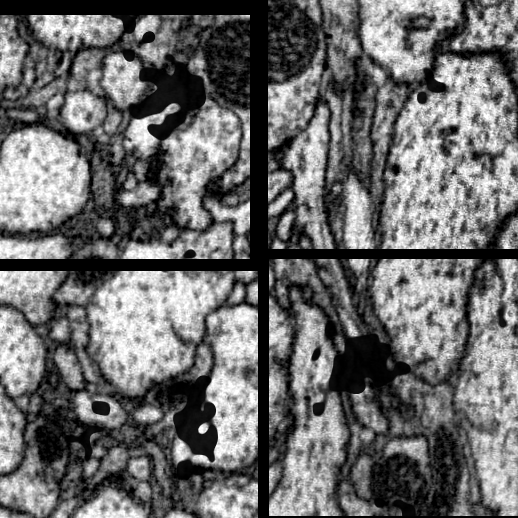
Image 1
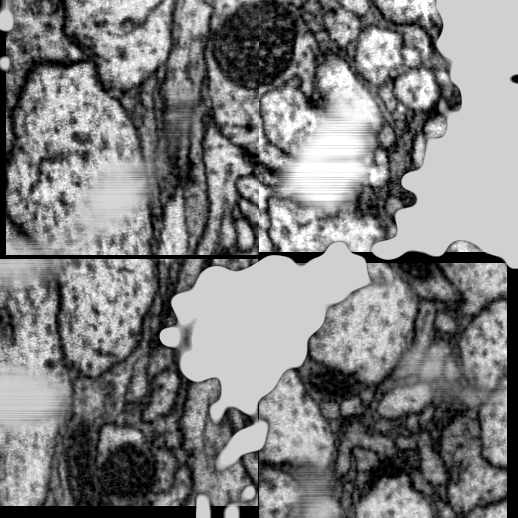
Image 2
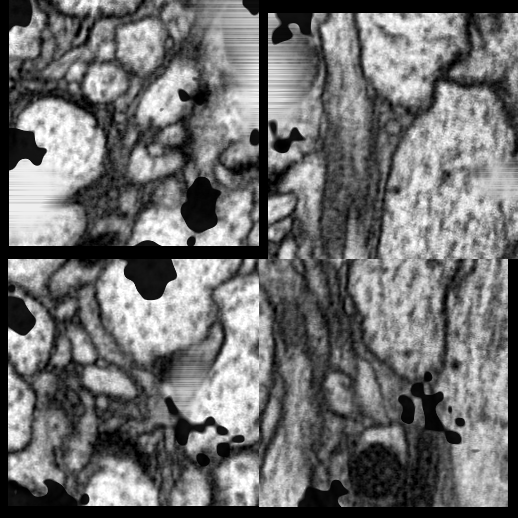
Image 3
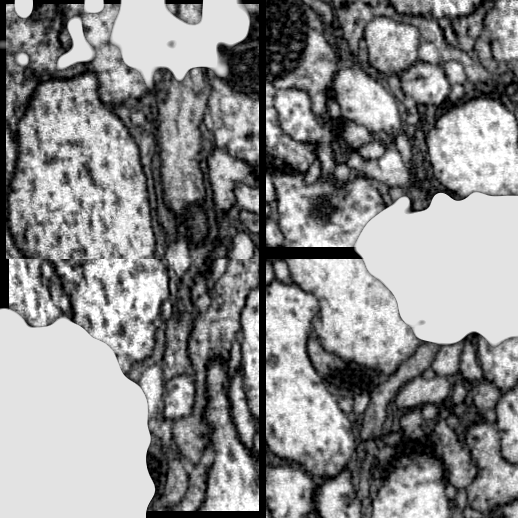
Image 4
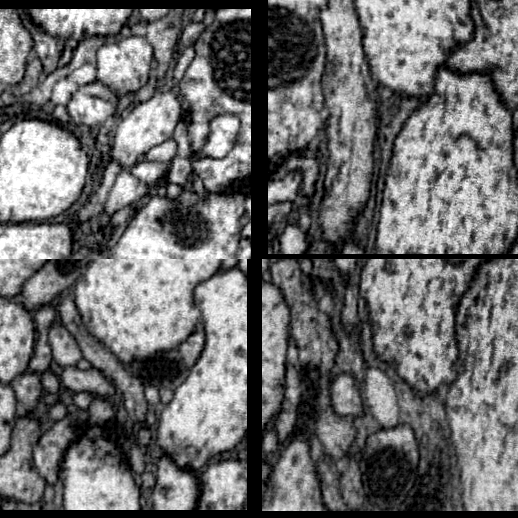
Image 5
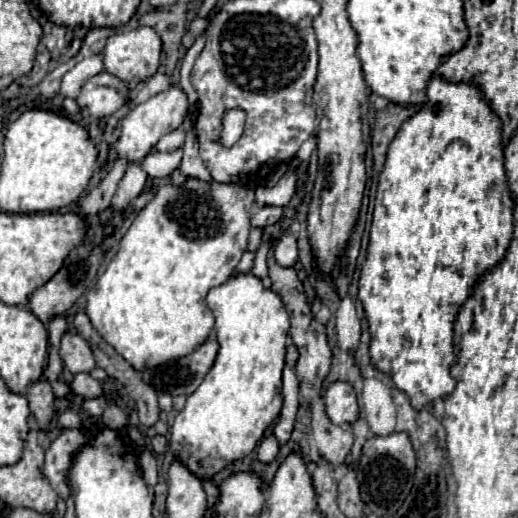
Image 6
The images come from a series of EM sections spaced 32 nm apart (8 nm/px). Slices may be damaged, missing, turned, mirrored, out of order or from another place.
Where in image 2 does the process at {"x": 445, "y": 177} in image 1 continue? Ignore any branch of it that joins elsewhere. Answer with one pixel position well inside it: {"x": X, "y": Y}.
{"x": 76, "y": 182}

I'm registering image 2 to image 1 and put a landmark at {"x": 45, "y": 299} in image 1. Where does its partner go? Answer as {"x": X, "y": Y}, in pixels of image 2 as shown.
{"x": 459, "y": 292}

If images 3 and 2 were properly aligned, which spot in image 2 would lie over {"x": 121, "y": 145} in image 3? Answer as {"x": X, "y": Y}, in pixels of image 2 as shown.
{"x": 398, "y": 151}

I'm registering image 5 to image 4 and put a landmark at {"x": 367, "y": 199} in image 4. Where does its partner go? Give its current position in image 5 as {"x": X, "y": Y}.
{"x": 149, "y": 220}

